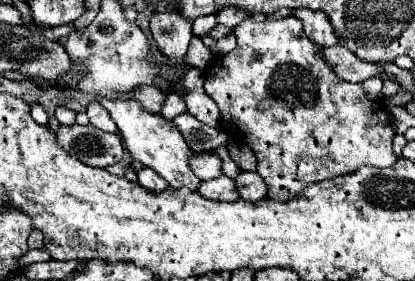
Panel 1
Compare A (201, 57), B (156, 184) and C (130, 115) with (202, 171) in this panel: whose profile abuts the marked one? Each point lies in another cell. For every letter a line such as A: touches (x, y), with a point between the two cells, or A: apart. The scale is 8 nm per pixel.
A: apart
B: apart
C: touches (192, 170)

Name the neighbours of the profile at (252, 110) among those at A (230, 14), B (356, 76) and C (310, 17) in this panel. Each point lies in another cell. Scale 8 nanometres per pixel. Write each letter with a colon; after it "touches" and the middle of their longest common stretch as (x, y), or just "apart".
A: touches (241, 21)
B: touches (334, 70)
C: touches (304, 31)

